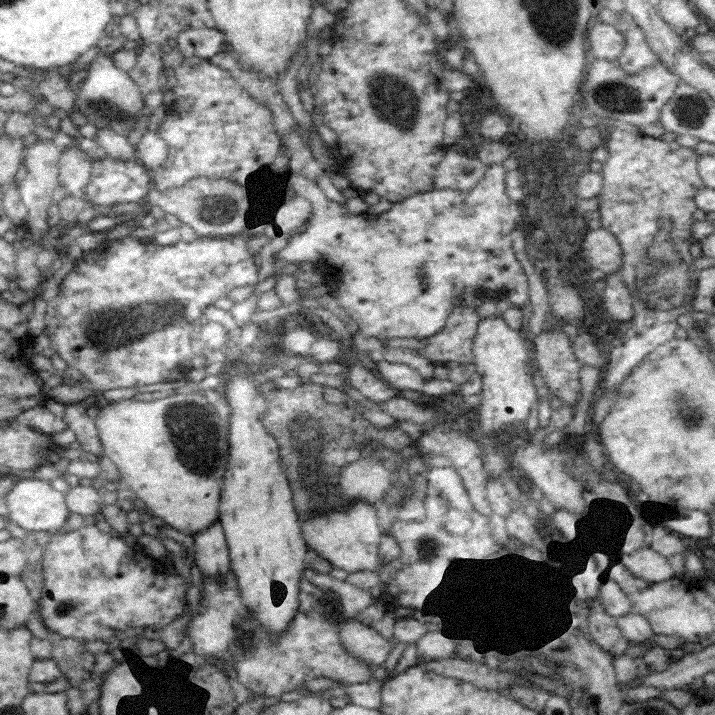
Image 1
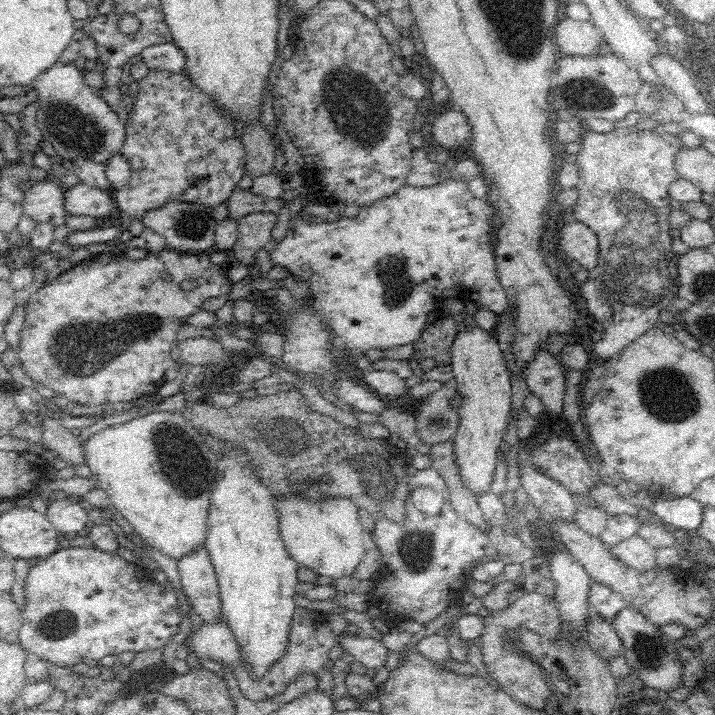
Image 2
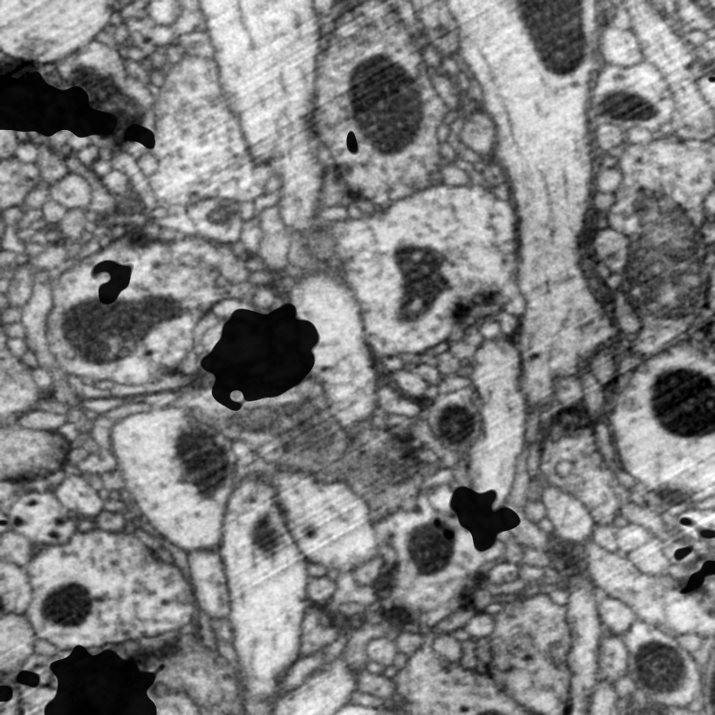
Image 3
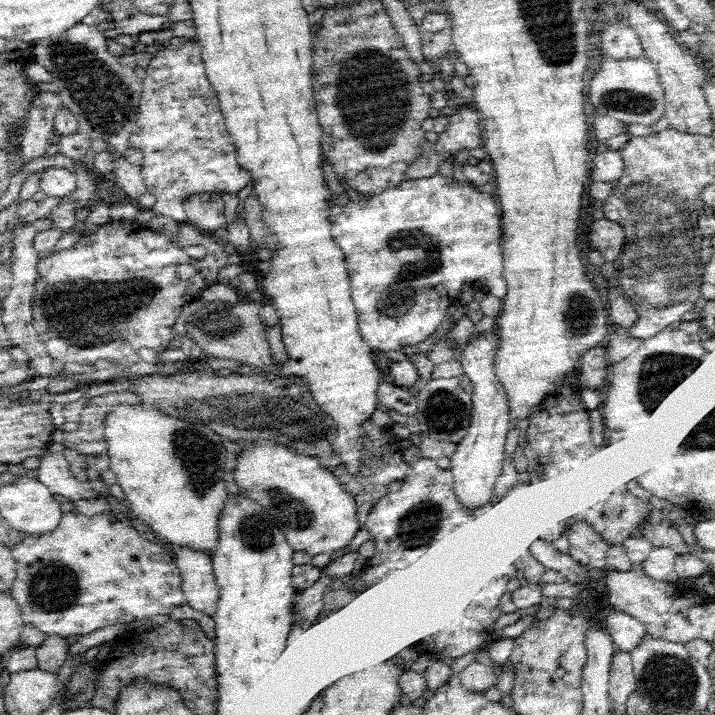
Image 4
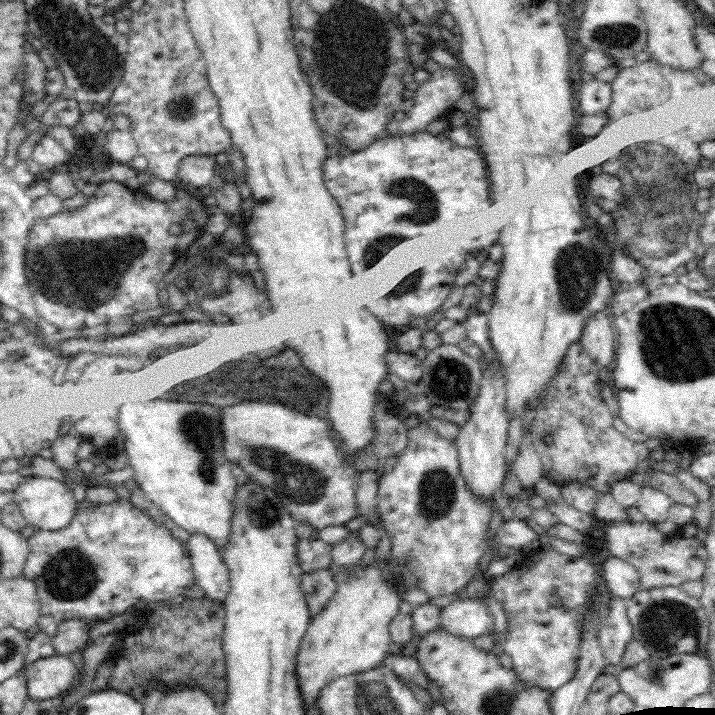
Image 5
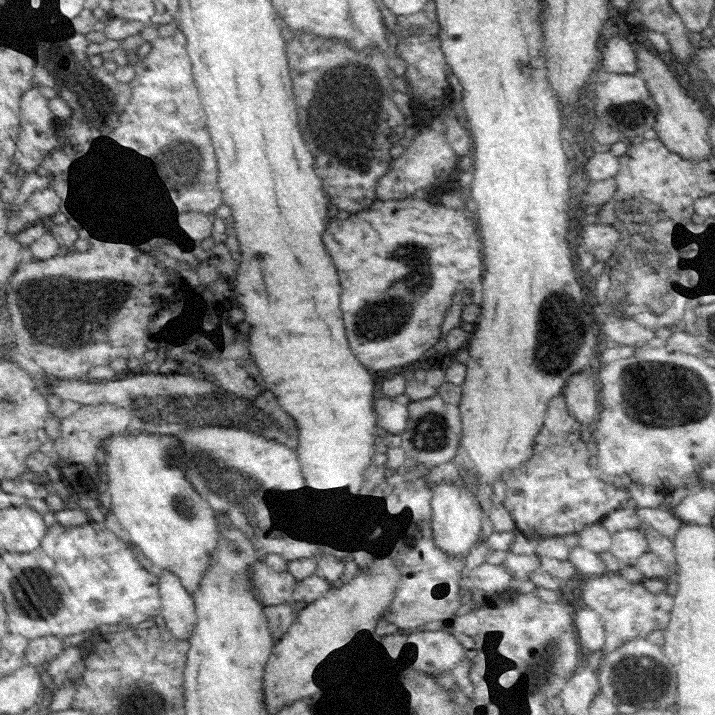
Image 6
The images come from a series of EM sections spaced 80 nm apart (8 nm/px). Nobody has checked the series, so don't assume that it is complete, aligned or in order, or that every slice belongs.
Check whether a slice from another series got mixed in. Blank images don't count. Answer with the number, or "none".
none

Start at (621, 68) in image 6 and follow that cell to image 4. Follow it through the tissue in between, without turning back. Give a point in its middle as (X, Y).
(620, 42)

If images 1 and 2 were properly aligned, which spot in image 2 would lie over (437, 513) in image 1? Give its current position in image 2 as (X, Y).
(423, 515)

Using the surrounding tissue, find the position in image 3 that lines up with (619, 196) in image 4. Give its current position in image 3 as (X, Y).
(627, 205)

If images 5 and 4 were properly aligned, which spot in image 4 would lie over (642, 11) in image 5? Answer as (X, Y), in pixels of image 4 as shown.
(664, 83)

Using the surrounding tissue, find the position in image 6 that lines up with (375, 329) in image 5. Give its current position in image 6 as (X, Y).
(356, 368)

